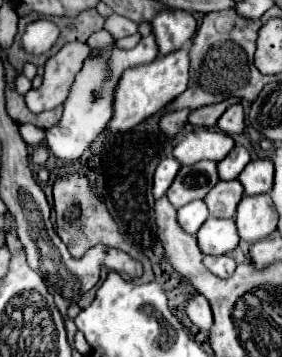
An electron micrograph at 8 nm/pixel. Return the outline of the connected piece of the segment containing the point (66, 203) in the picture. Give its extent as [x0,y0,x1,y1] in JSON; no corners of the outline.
[53,173,133,259]

